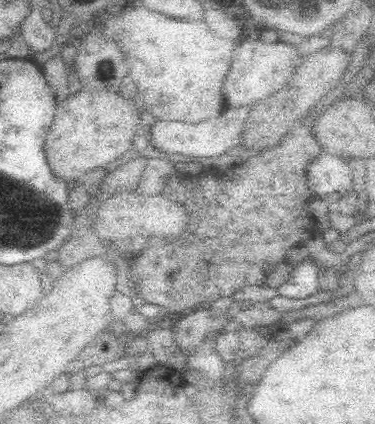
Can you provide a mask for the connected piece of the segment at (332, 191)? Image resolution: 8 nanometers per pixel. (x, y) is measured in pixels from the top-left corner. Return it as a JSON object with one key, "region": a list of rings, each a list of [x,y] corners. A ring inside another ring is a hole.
{"region":[[[321,155],[309,167],[309,183],[321,199],[333,206],[343,198],[342,193],[353,185],[351,169],[337,157]]]}

